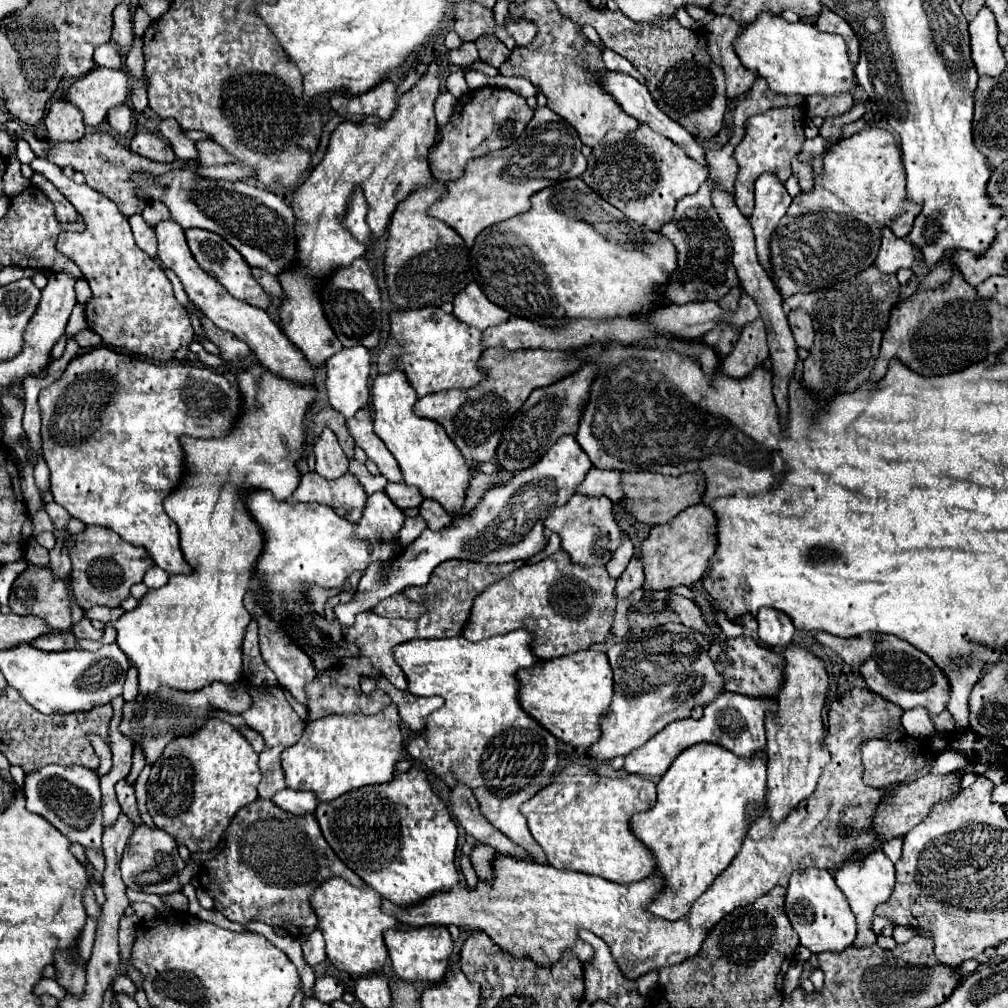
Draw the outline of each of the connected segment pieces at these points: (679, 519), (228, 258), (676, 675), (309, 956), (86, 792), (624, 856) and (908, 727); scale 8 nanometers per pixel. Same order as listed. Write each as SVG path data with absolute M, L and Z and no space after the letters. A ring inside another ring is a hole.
M707 504L689 506L677 514L669 524L653 526L649 536L641 544L645 564L645 598L649 602L649 590L669 590L675 586L691 586L707 572L709 560L717 550L717 514Z
M189 228L185 230L185 236L187 242L189 242L189 248L191 248L193 256L195 256L195 260L199 262L199 266L201 266L209 276L213 276L221 286L225 286L225 290L227 290L231 296L235 296L235 298L239 298L239 300L245 300L247 304L253 304L253 306L257 306L257 308L261 308L261 310L267 310L267 308L273 304L273 300L265 294L265 290L261 288L261 284L259 284L259 282L255 280L255 276L251 274L251 268L249 268L249 264L245 262L245 258L243 258L227 240L223 240L223 238L217 236L215 232L209 232L209 230L200 228Z
M671 622L657 628L645 628L641 632L635 632L615 642L607 650L607 656L613 668L615 696L611 710L607 712L607 716L601 718L601 726L603 726L601 740L589 748L589 754L595 760L611 760L615 756L629 754L633 748L639 748L651 736L661 732L667 724L687 718L693 706L705 706L711 700L715 700L725 686L725 678L715 670L715 664L709 658L709 636L693 628L687 628L683 624Z
M316 928L314 932L306 938L306 941L304 941L302 937L299 938L299 941L305 961L309 966L314 967L327 959L324 938L319 928Z
M57 764L41 766L35 772L25 774L25 796L27 796L27 808L49 820L71 842L77 842L83 848L93 848L97 852L103 852L101 792L99 792L97 772L85 766L57 766Z
M569 764L565 772L555 776L553 784L545 786L539 794L525 802L521 812L527 818L533 838L545 850L547 862L553 868L577 870L603 876L611 882L631 884L647 878L657 866L653 852L641 844L631 830L631 816L653 808L655 800L657 790L651 778L637 774L627 774L625 778L605 778L597 776L583 764ZM557 798L565 798L565 810ZM541 808L551 808L553 812L543 812Z
M915 708L915 710L903 712L901 724L903 724L907 736L913 736L917 740L925 740L933 734L933 722L929 720L929 714L925 712L925 708Z

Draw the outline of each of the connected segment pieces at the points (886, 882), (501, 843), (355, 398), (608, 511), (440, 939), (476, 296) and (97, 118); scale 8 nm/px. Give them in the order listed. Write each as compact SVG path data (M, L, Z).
M875 850L871 852L865 860L861 862L853 862L853 864L843 864L837 872L835 872L835 882L837 886L843 890L843 894L849 900L849 906L857 918L857 935L853 945L859 948L868 947L876 943L877 934L871 928L871 922L875 918L875 908L879 904L883 904L885 900L889 900L893 884L895 884L895 868L891 864L891 860L881 852Z
M455 784L449 792L449 810L459 820L459 824L471 834L477 842L483 842L491 848L495 848L503 856L511 858L531 858L529 852L525 852L521 846L517 846L513 840L505 838L501 830L497 830L479 810L479 804L473 796L473 792L465 784Z
M365 346L343 348L327 360L327 394L329 404L345 418L353 418L357 410L369 402L369 370L371 356Z
M573 494L567 504L555 508L545 518L545 528L561 536L561 548L579 564L607 564L621 544L621 528L613 518L613 504L605 496Z
M423 926L413 930L385 930L385 944L393 962L393 972L407 982L439 984L447 972L449 956L453 952L453 940L445 926Z
M471 282L463 292L455 296L453 306L455 306L453 314L459 320L479 330L487 330L489 326L499 326L509 318L509 312L489 302L489 298L481 292L481 288L475 282Z
M93 68L69 88L65 98L81 108L87 126L97 126L105 120L111 108L125 104L129 94L127 68Z

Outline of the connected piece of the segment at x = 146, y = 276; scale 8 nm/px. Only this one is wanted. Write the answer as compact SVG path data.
M35 156L29 166L53 182L83 216L87 226L85 232L61 232L57 238L57 250L79 266L91 286L93 298L85 304L87 326L99 334L103 342L153 360L171 360L179 348L187 348L195 336L189 312L175 300L171 282L157 262L135 244L131 226L117 210L117 204L87 184L73 182L59 166L45 158Z

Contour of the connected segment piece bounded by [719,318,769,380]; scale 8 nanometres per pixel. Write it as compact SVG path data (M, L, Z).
M755 320L741 330L733 352L721 362L721 374L731 378L747 378L757 366L761 366L769 356L767 340L765 340L765 324L763 320Z

